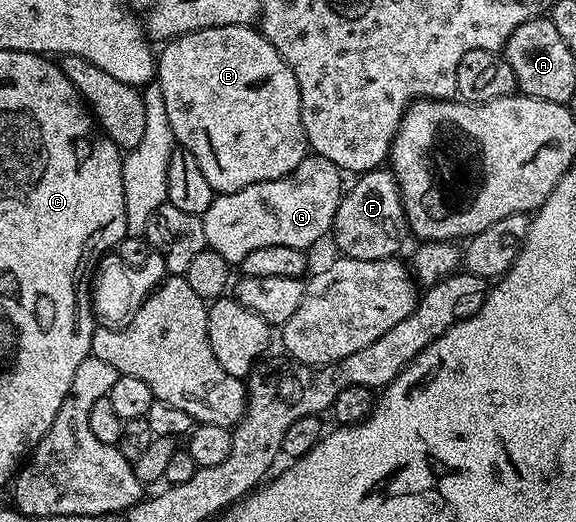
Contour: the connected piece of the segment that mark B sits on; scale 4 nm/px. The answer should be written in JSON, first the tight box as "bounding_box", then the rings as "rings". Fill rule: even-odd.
{"bounding_box":[155,24,309,193],"rings":[[[235,24],[234,26],[203,28],[197,32],[188,32],[185,36],[176,36],[161,48],[164,49],[159,49],[158,52],[155,83],[159,84],[162,90],[162,102],[166,102],[166,114],[170,117],[170,130],[176,135],[177,145],[190,150],[190,154],[194,154],[198,167],[202,169],[202,174],[206,174],[206,182],[210,182],[213,193],[237,192],[251,184],[270,182],[288,176],[302,163],[304,157],[309,155],[308,139],[302,126],[298,82],[294,78],[290,66],[286,66],[286,62],[278,54],[278,50],[274,50],[274,46],[270,46],[268,39],[255,27]]]}

